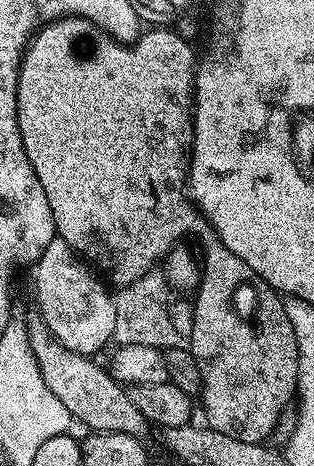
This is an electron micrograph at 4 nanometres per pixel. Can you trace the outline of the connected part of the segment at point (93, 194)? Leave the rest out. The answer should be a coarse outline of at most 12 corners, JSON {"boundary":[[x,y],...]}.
{"boundary":[[43,25],[16,121],[57,237],[117,289],[204,236],[207,427],[264,444],[298,342],[180,196],[197,53]]}

